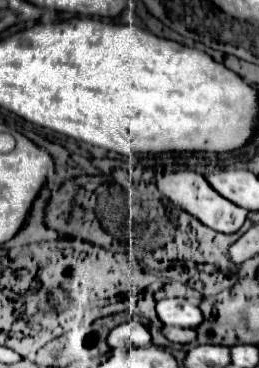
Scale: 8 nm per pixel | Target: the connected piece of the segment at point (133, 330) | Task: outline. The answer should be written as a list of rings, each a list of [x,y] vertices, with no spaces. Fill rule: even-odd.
[[[139,317],[124,322],[115,327],[107,337],[107,343],[112,350],[116,348],[129,349],[144,347],[151,342],[151,334],[146,325],[140,322]]]

